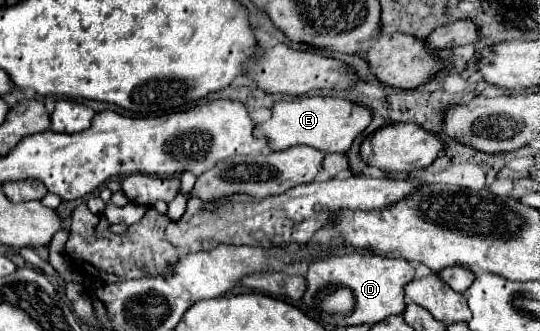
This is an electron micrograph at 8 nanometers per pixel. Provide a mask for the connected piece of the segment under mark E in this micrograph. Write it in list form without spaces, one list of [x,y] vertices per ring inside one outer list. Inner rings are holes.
[[[302,97],[294,101],[278,101],[272,105],[272,117],[266,123],[258,123],[254,129],[254,137],[266,137],[268,147],[272,151],[288,149],[294,145],[310,145],[322,153],[346,153],[352,145],[352,141],[370,125],[372,111],[368,107],[360,107],[354,103],[348,103],[344,99],[334,97]]]

